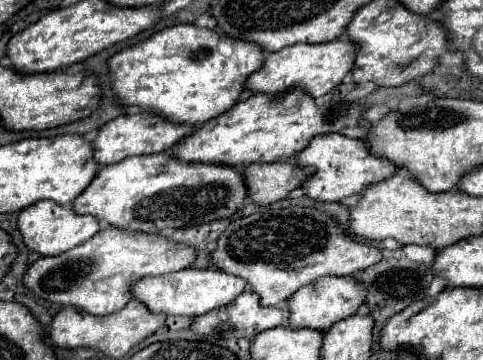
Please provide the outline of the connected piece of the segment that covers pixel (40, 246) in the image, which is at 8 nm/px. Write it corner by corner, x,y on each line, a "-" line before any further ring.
37,201
35,205
27,207
19,215
19,231
23,235
25,245
39,255
61,255
75,245
91,239
101,229
99,219
91,215
79,215
73,211
71,205
57,205
55,201

